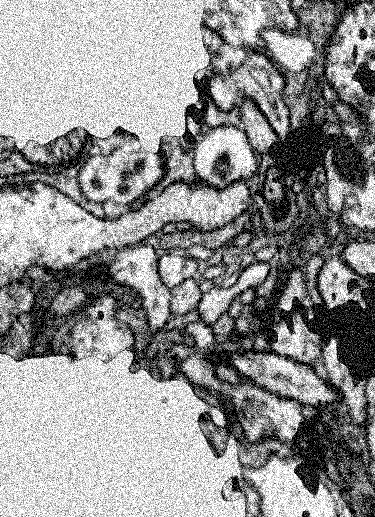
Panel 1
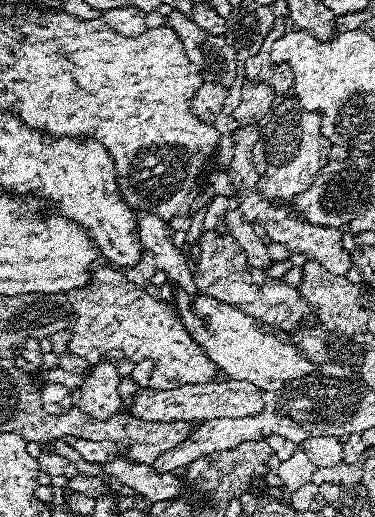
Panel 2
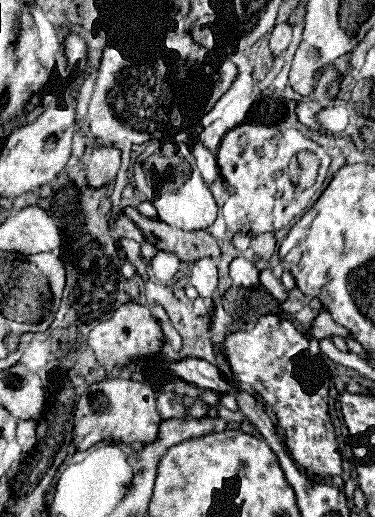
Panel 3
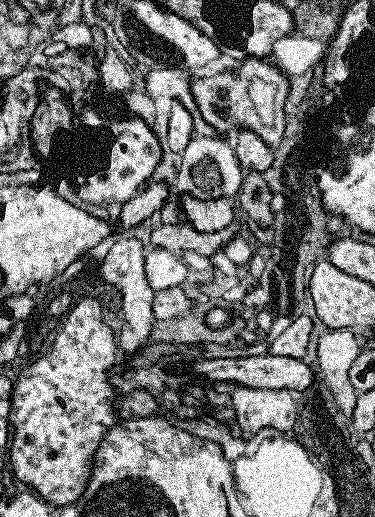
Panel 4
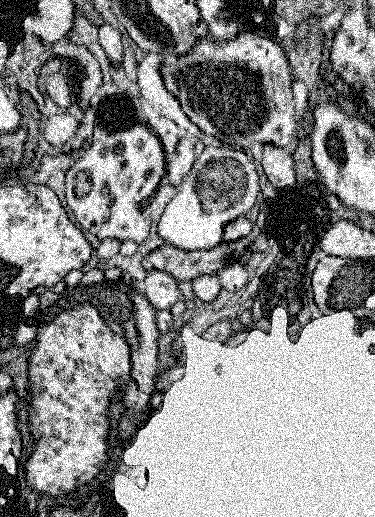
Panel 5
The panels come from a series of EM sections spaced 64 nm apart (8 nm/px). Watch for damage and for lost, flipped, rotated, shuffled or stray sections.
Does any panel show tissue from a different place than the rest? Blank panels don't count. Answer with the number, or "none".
2

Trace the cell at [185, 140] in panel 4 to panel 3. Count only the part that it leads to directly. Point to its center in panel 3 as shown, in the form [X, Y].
[205, 163]

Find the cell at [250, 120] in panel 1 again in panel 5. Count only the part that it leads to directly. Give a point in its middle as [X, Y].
[280, 166]

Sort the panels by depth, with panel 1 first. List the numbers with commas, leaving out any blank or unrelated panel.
1, 4, 5, 3

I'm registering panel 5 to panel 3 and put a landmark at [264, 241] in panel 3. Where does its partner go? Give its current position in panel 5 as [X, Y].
[102, 249]

